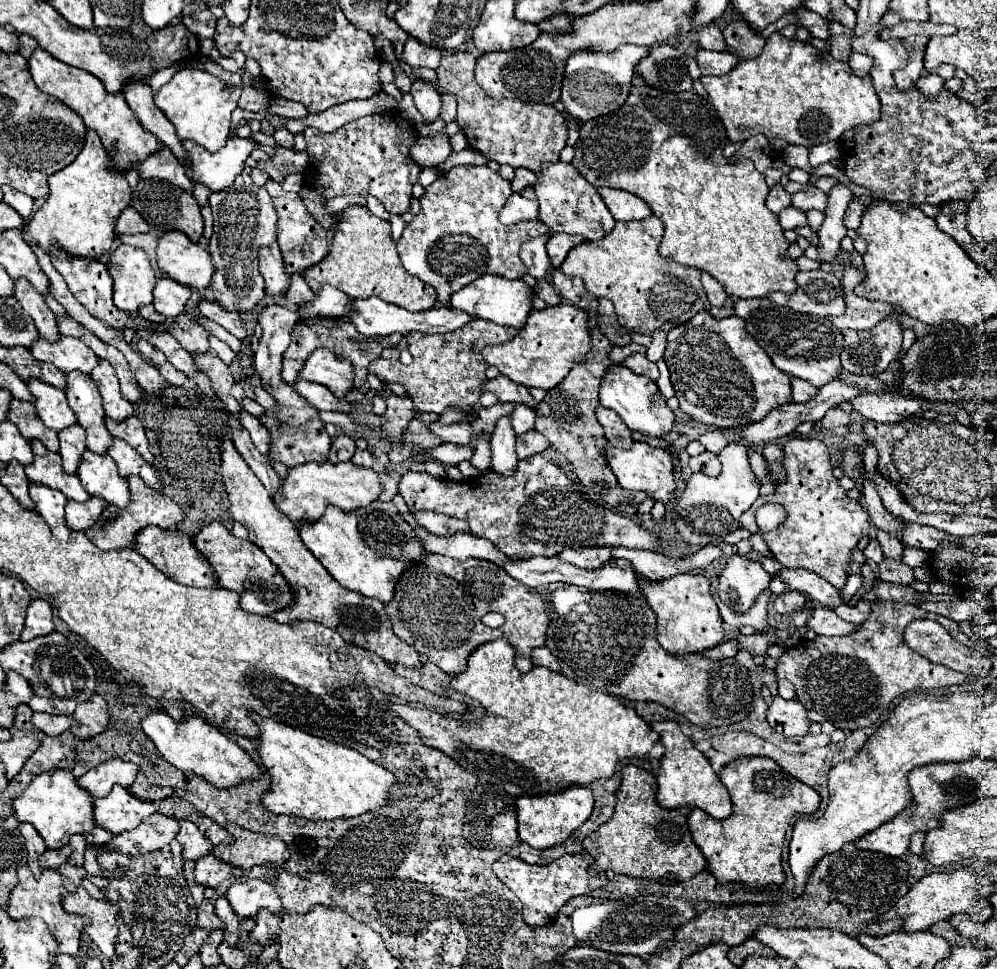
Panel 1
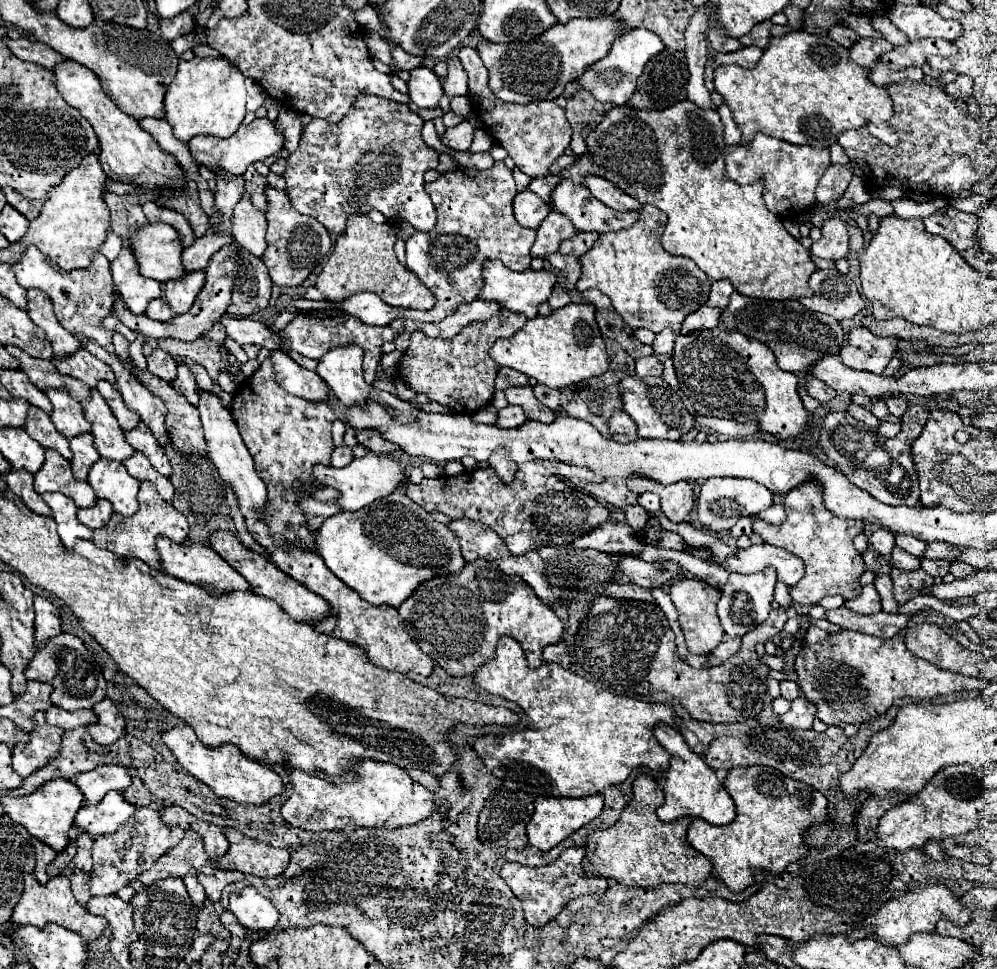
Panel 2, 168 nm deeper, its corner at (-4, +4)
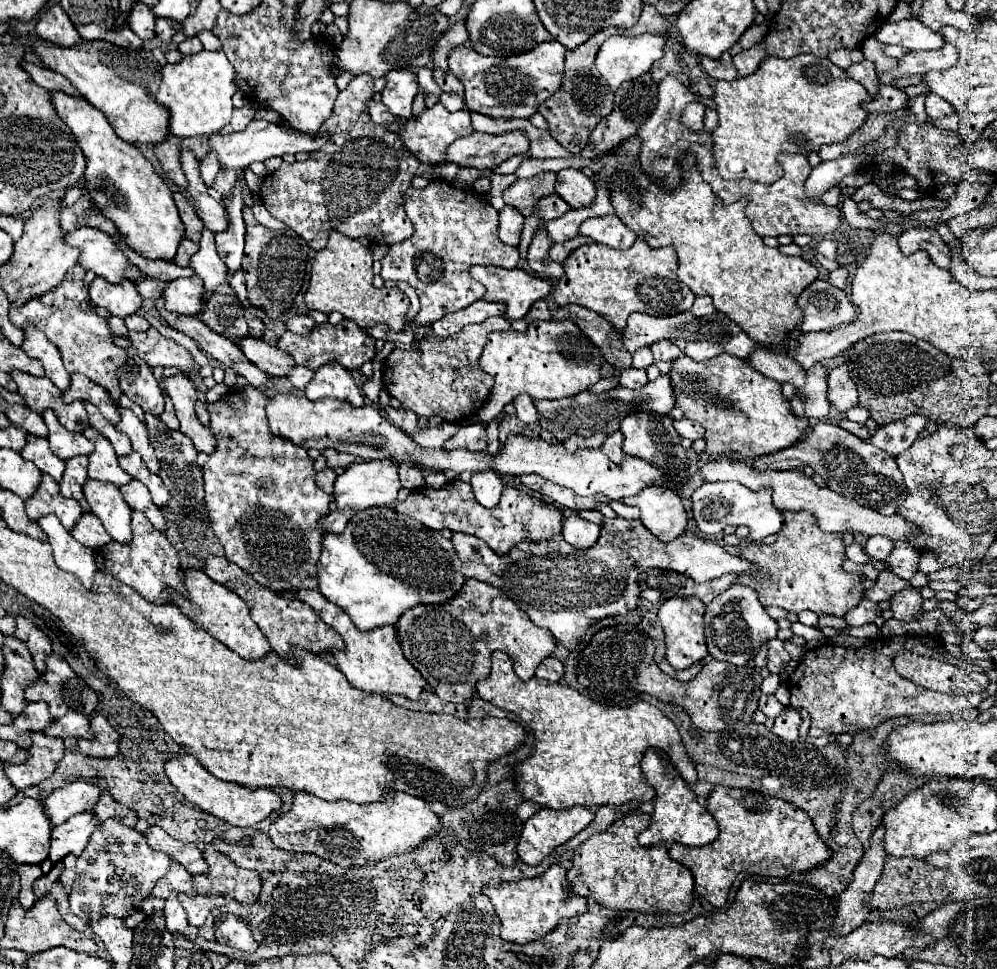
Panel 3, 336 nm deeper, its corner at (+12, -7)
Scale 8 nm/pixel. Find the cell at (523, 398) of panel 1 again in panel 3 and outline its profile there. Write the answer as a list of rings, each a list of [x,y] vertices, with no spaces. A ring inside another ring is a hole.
[[[510,415],[500,423],[500,445],[504,445],[510,435],[534,435],[546,443],[554,443],[554,435],[550,431],[542,429],[540,425],[526,425],[516,415]]]

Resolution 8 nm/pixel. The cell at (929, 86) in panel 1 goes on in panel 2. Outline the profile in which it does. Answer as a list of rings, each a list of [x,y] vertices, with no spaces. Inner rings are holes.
[[[876,60],[876,64],[870,68],[868,78],[876,86],[886,86],[890,82],[900,82],[900,80],[920,82],[920,80],[924,80],[924,72],[920,68],[914,68],[914,70],[892,70],[892,68],[886,68],[882,64],[882,60]]]

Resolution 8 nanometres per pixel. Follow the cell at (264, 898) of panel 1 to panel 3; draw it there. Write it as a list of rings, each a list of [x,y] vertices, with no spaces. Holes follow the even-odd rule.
[[[224,915],[222,919],[218,919],[214,923],[214,933],[216,933],[218,943],[230,945],[230,947],[246,951],[246,953],[256,951],[256,941],[254,941],[248,925],[236,915]]]

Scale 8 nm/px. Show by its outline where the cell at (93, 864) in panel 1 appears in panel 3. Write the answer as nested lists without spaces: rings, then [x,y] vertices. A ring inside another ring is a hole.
[[[172,861],[170,871],[164,879],[160,879],[160,883],[156,883],[152,895],[160,897],[160,899],[168,899],[172,893],[184,893],[188,897],[196,895],[196,889],[192,885],[192,875],[176,861]]]

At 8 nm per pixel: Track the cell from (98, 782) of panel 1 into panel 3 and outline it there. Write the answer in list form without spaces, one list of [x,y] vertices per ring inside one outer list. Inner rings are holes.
[[[74,781],[56,789],[44,801],[44,811],[52,825],[60,825],[72,815],[90,811],[96,805],[98,797],[100,797],[100,787],[86,781]]]

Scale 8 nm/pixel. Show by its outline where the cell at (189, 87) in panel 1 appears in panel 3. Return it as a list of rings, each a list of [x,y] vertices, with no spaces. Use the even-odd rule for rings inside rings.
[[[200,51],[184,57],[176,65],[162,67],[162,83],[156,101],[170,111],[170,133],[176,137],[198,137],[218,133],[232,117],[232,95],[236,93],[234,67],[224,51]]]

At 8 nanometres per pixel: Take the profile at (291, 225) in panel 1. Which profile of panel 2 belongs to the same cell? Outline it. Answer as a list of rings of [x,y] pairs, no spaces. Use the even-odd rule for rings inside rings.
[[[266,186],[266,196],[268,196],[268,208],[266,208],[268,250],[264,252],[262,260],[268,266],[268,274],[274,284],[300,286],[310,276],[310,272],[314,272],[314,268],[328,256],[332,246],[330,234],[314,218],[296,212],[296,208],[292,208],[292,202],[288,200],[286,190]]]

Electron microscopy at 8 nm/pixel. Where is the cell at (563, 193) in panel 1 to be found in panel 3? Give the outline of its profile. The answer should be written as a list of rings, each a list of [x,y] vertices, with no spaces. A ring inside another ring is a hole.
[[[616,215],[584,221],[580,225],[580,235],[586,235],[596,243],[608,245],[612,249],[626,249],[632,247],[636,241],[636,235]]]

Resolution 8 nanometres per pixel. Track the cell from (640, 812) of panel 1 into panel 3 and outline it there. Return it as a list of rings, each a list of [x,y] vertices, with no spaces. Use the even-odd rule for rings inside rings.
[[[630,813],[620,821],[614,821],[604,833],[598,833],[590,839],[586,839],[574,853],[572,869],[568,871],[568,883],[570,891],[574,895],[582,895],[588,899],[596,899],[596,903],[614,909],[614,911],[638,911],[638,913],[650,913],[650,915],[674,915],[674,913],[686,913],[688,905],[694,899],[694,877],[690,875],[690,869],[684,865],[672,861],[668,857],[668,849],[664,845],[656,847],[640,847],[638,835],[650,825],[650,817],[644,813]]]

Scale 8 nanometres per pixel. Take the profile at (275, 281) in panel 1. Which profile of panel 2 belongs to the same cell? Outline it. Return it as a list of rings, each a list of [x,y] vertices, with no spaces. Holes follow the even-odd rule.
[[[248,192],[234,208],[232,236],[240,246],[244,246],[248,252],[252,252],[258,258],[262,258],[262,254],[268,248],[268,242],[264,238],[266,236],[266,218],[262,212],[258,212],[250,204]]]

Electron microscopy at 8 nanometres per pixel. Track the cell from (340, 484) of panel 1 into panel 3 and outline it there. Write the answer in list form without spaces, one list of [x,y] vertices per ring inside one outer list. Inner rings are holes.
[[[392,459],[382,461],[360,461],[346,467],[342,475],[336,477],[334,483],[334,499],[338,509],[350,507],[354,511],[362,511],[366,507],[380,507],[390,505],[396,501],[396,495],[400,491],[400,477],[398,477],[398,465],[392,463]]]

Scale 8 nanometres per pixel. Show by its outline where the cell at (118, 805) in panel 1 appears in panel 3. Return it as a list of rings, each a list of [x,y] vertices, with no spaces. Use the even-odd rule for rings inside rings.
[[[80,813],[74,815],[72,819],[68,819],[62,825],[52,827],[52,847],[50,847],[50,855],[48,859],[54,863],[62,861],[66,855],[80,855],[88,843],[88,837],[92,835],[92,831],[98,825],[94,823],[94,815],[92,813]]]

